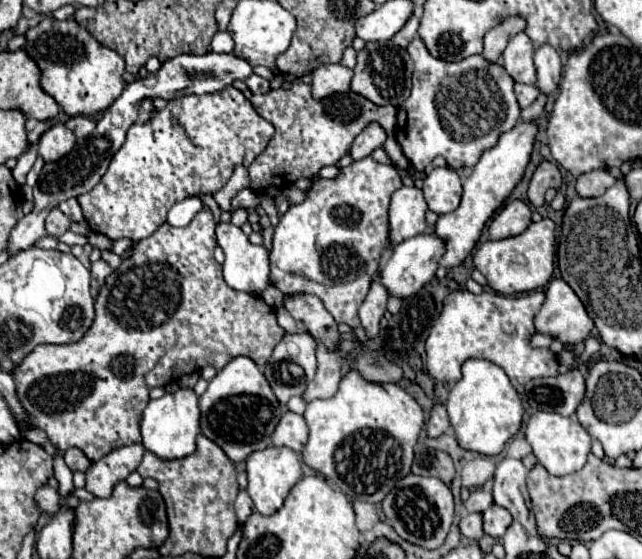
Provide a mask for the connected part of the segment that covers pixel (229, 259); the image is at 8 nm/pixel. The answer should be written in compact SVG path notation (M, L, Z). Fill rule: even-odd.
M217 223L217 243L225 251L223 277L231 289L245 291L251 295L261 295L269 285L269 255L263 245L253 245L249 237L231 223Z

